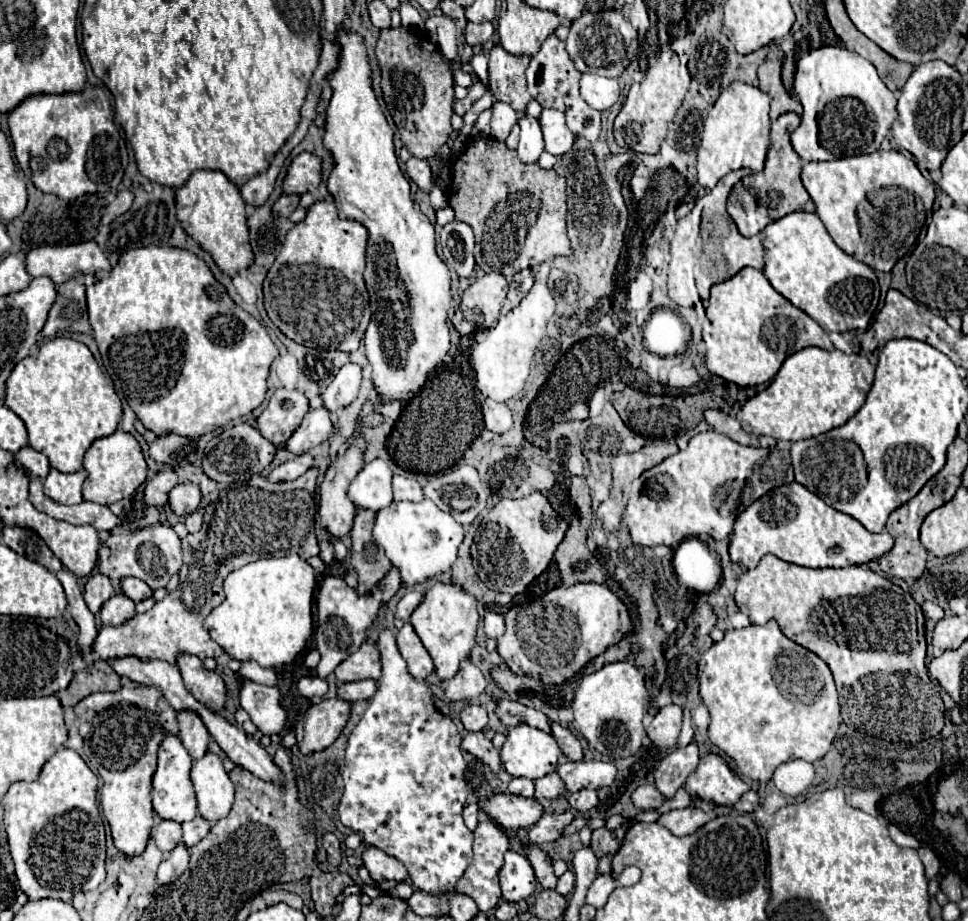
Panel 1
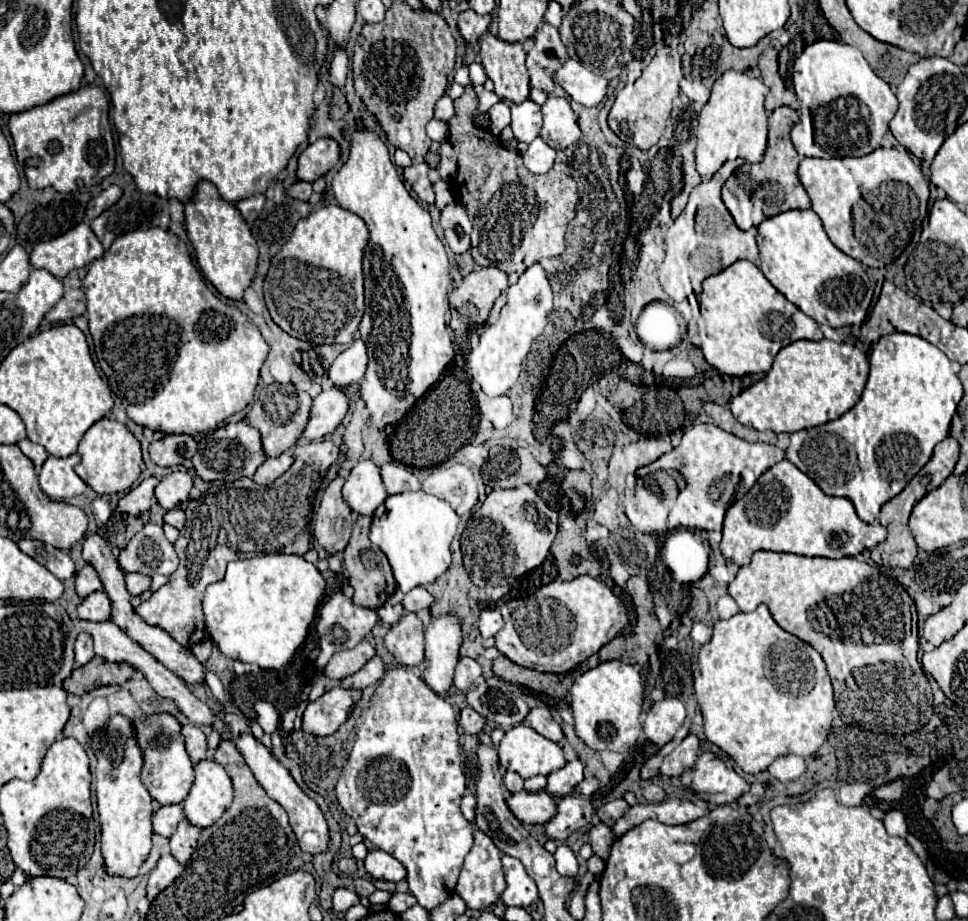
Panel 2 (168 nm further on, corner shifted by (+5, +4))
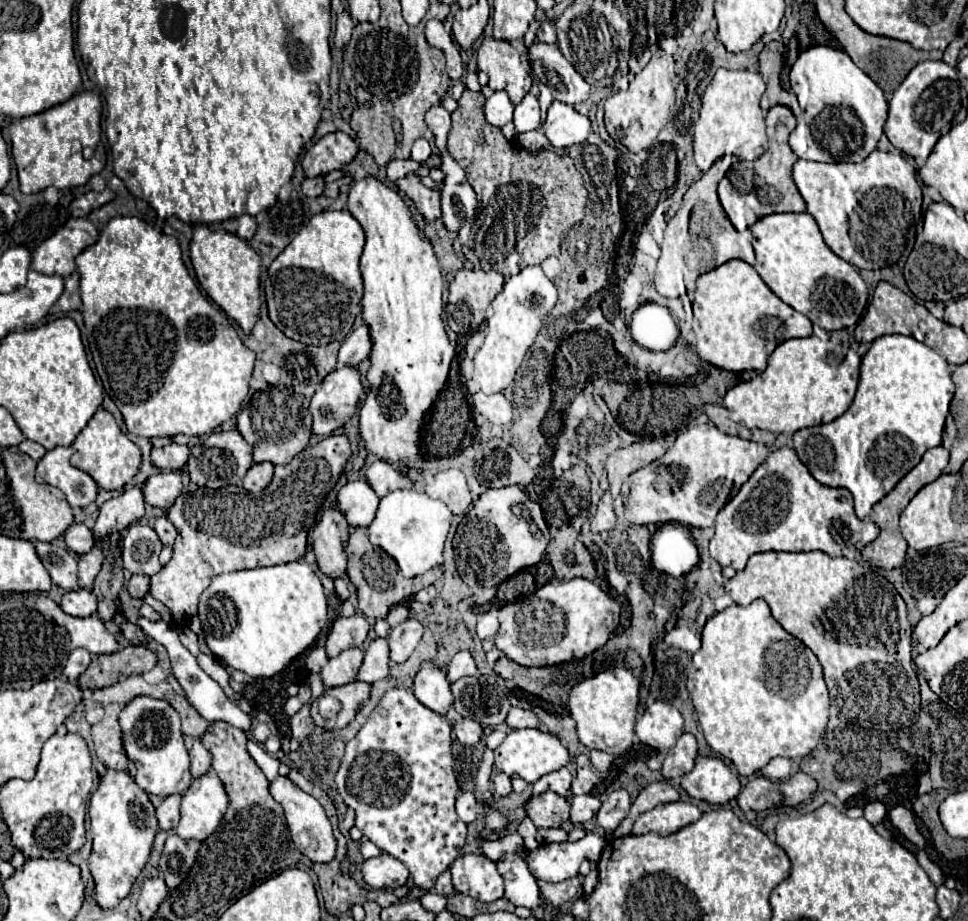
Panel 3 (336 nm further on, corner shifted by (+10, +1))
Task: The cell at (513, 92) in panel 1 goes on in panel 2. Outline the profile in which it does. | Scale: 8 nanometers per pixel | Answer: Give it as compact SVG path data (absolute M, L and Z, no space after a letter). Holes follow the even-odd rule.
M491 33L481 39L481 63L501 99L523 103L529 97L529 75L521 43L507 43Z

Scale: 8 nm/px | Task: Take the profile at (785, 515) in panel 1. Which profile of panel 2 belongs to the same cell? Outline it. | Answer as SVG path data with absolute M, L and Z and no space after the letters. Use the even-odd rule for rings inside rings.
M783 459L769 467L749 493L727 509L719 547L727 561L747 565L759 549L841 559L843 555L857 555L863 549L871 549L885 537L887 531L883 525L869 525L859 519L851 499L825 495L809 475Z

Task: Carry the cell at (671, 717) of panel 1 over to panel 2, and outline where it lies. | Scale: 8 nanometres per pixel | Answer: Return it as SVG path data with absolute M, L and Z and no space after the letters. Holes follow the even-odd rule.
M663 699L663 701L657 701L647 713L643 731L651 743L663 747L675 737L685 717L687 717L685 705L679 699Z

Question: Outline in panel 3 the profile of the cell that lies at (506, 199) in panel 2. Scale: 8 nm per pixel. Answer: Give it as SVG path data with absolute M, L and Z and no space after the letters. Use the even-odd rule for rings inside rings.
M464 90L458 100L458 108L452 112L452 132L448 134L448 152L462 166L470 186L478 196L476 220L472 230L462 230L458 234L464 256L480 270L496 270L504 276L512 276L512 268L516 262L542 262L548 256L560 254L562 234L584 216L584 206L588 202L588 192L584 188L580 172L574 168L570 156L556 156L550 150L542 150L542 154L532 156L518 144L508 142L500 128L492 126L484 118L484 96L482 92Z

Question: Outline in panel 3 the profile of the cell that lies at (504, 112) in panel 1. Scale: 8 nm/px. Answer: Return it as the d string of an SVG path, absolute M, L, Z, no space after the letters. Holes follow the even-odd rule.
M494 92L494 94L486 100L484 112L486 112L486 120L488 120L492 126L502 128L504 124L512 122L514 106L512 106L512 102L510 102L510 98L508 98L506 92Z

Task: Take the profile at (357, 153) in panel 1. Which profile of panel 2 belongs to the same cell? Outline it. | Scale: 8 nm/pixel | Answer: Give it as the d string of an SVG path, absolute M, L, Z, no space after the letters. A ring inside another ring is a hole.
M361 129L345 131L345 137L351 141L351 153L347 163L333 177L331 187L339 207L359 215L367 223L371 233L363 257L365 315L359 325L359 333L369 351L369 365L365 381L361 385L361 399L371 413L373 429L383 431L389 425L397 425L405 417L405 413L415 405L415 401L421 399L439 381L441 373L455 357L453 343L445 325L445 311L449 307L447 289L451 283L451 273L445 247L433 231L429 211L411 197L403 181L397 177L385 143L381 143L375 133Z

